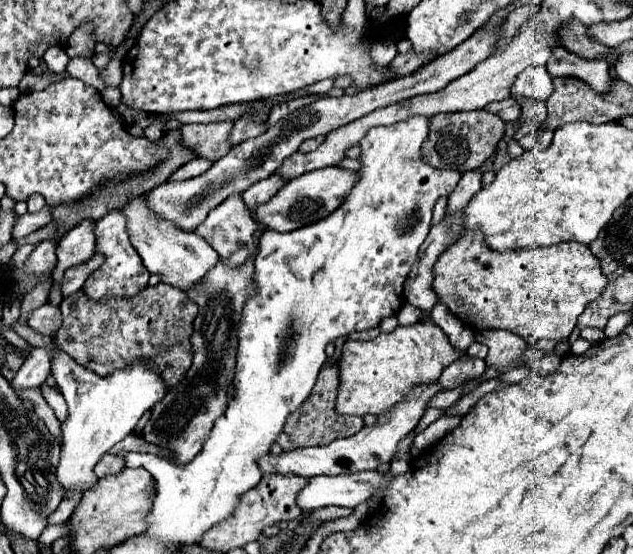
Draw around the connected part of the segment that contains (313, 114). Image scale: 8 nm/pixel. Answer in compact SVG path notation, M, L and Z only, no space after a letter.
M499 24L489 28L489 30L477 30L469 40L459 44L455 50L435 58L433 62L429 62L427 66L419 68L417 72L413 72L409 76L395 78L387 84L379 84L375 88L357 92L353 96L341 96L341 98L325 96L325 98L319 98L317 102L313 102L309 106L293 110L291 114L281 118L277 124L273 124L265 134L261 134L257 138L249 138L249 140L233 146L231 152L227 156L223 156L221 160L217 160L205 174L189 178L185 182L165 182L161 186L155 186L155 190L145 194L145 204L159 218L173 222L179 230L195 232L195 228L207 218L207 214L215 206L219 206L223 200L227 200L233 194L245 192L249 186L253 186L261 178L267 178L269 174L277 172L279 166L283 164L283 160L299 150L301 142L315 138L319 134L327 136L329 132L333 132L333 130L337 130L337 128L377 110L377 108L397 104L397 102L409 100L409 98L419 96L419 94L437 92L437 90L445 88L451 80L471 72L475 68L475 64L483 62L487 56L493 54L493 44L497 40L497 28L499 28Z

